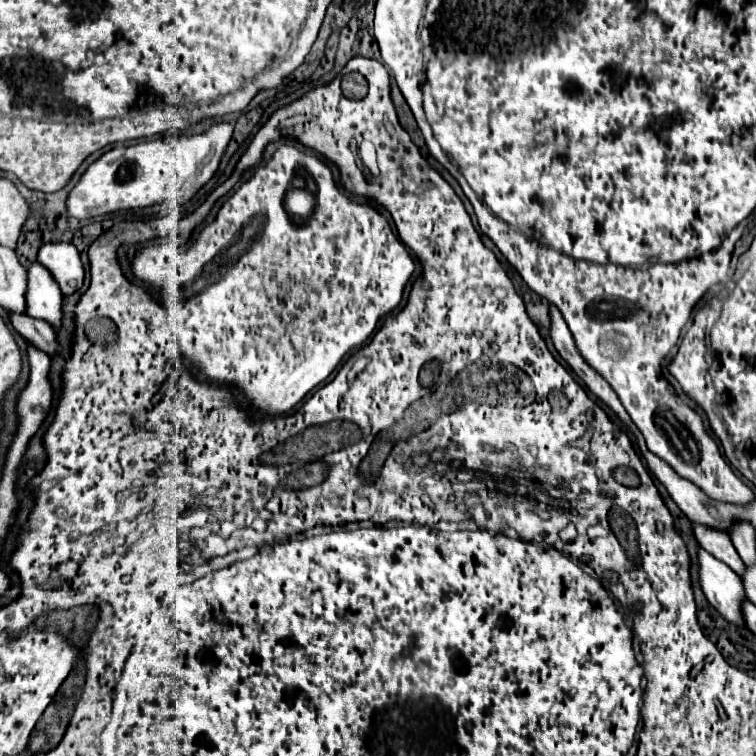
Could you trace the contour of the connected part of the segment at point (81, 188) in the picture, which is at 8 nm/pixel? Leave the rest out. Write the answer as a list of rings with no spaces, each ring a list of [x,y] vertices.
[[[222,121],[222,123],[210,125],[204,133],[180,135],[180,137],[170,135],[164,139],[158,137],[158,139],[142,141],[142,143],[136,143],[130,147],[114,147],[114,149],[106,151],[92,165],[88,165],[88,169],[84,171],[80,181],[68,193],[68,199],[66,199],[68,215],[72,215],[76,219],[90,219],[96,215],[114,213],[118,209],[148,207],[148,205],[154,205],[160,201],[170,201],[170,199],[174,199],[178,203],[186,203],[206,181],[210,181],[210,177],[218,169],[218,161],[226,149],[228,141],[232,139],[232,131],[234,131],[234,125]]]

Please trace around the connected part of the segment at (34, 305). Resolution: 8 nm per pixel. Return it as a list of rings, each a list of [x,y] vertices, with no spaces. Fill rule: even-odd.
[[[38,261],[26,267],[28,289],[26,289],[26,313],[32,317],[40,317],[50,325],[60,325],[62,319],[62,291]]]

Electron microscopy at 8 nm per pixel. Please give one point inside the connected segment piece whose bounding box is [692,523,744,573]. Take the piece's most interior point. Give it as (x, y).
(717, 542)

